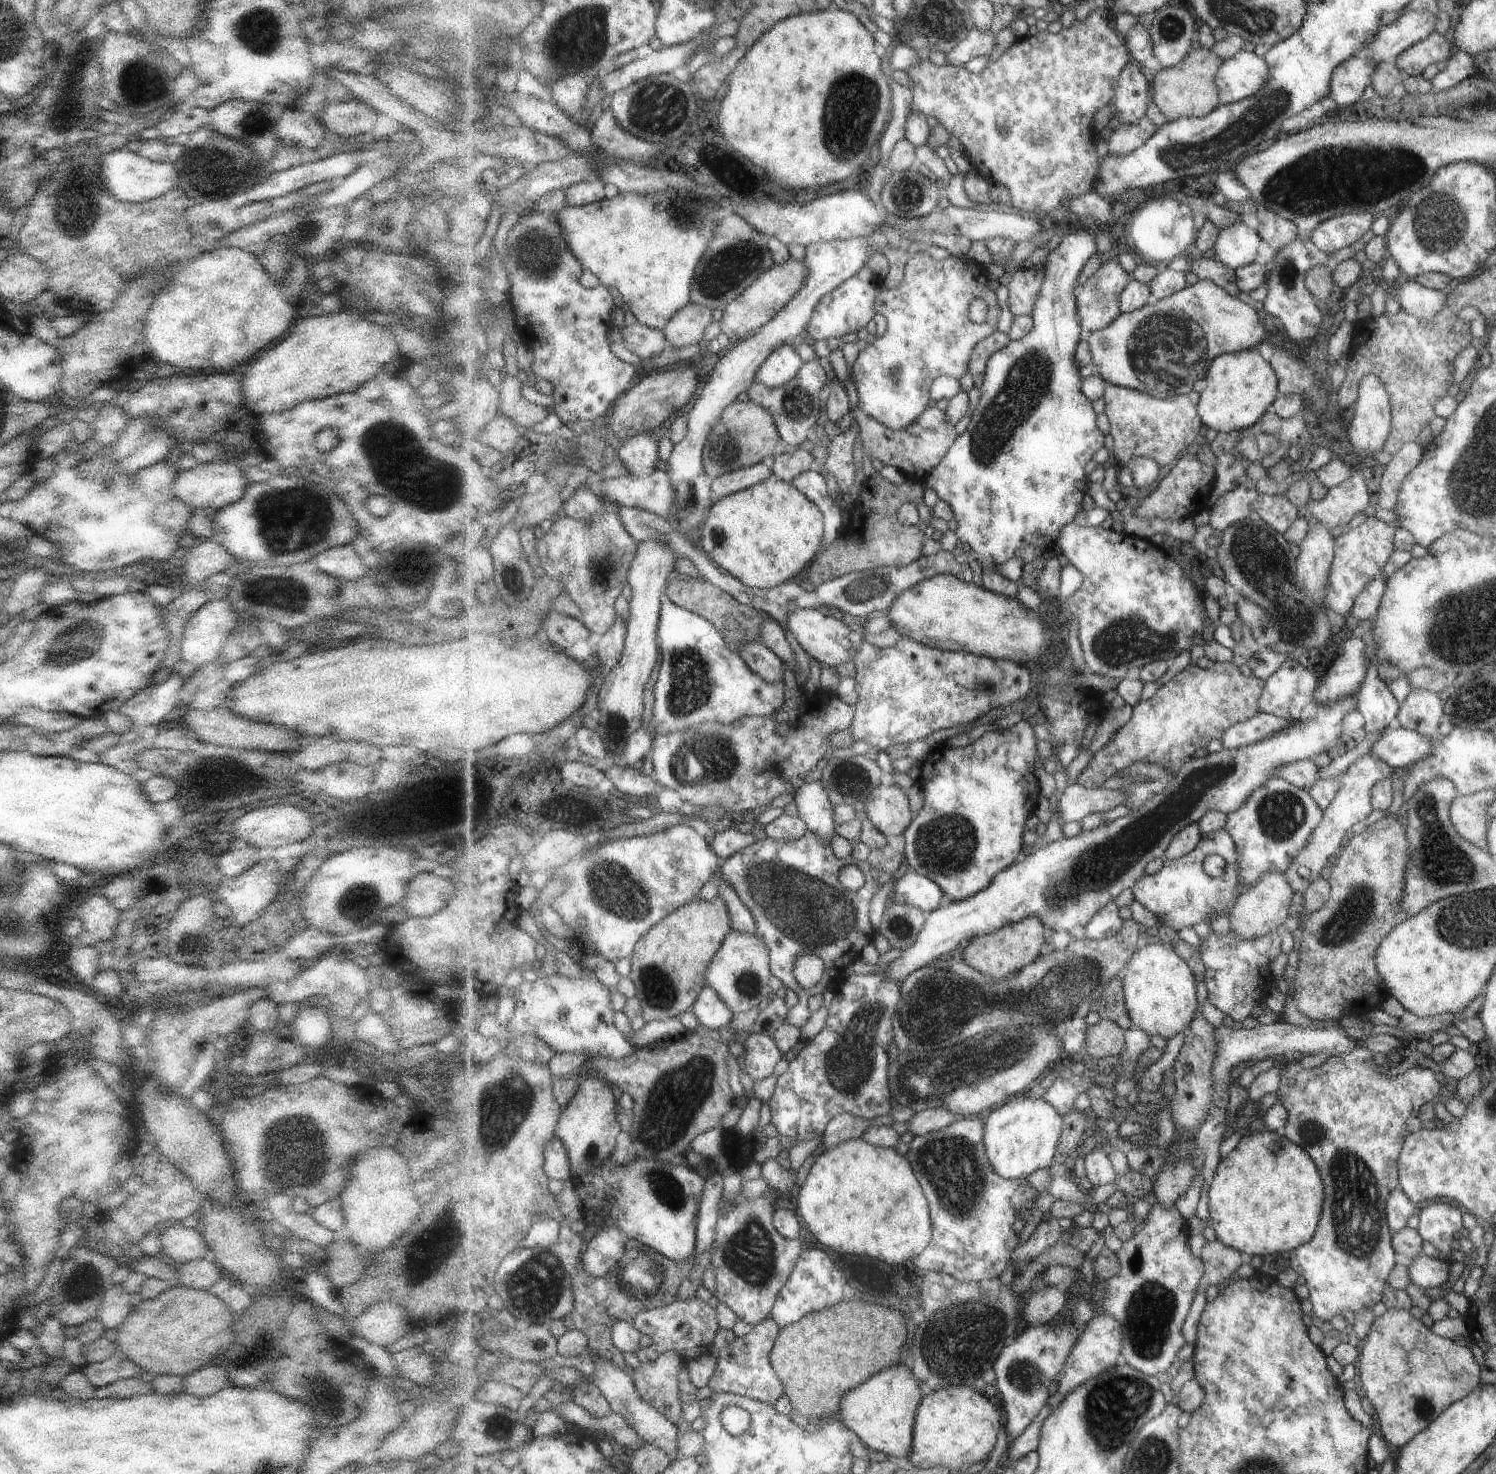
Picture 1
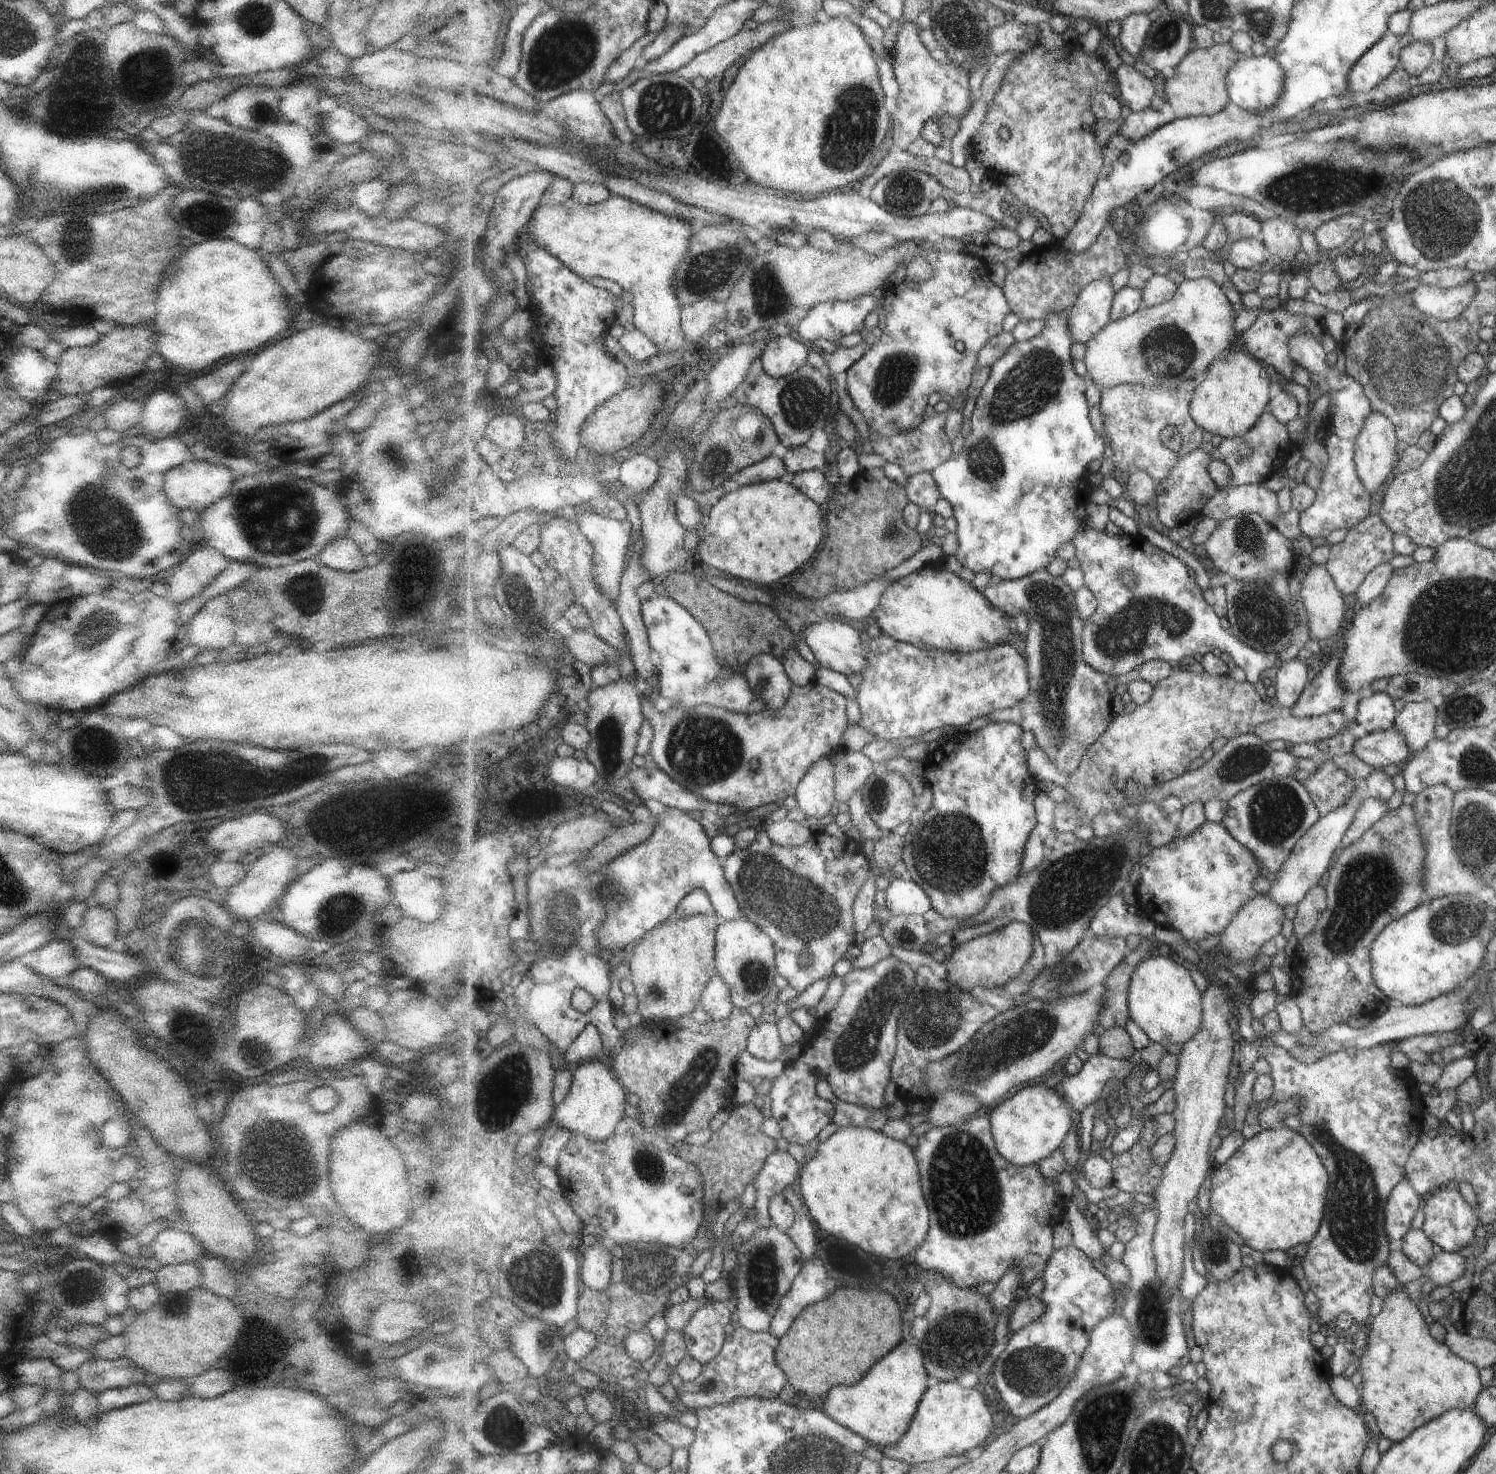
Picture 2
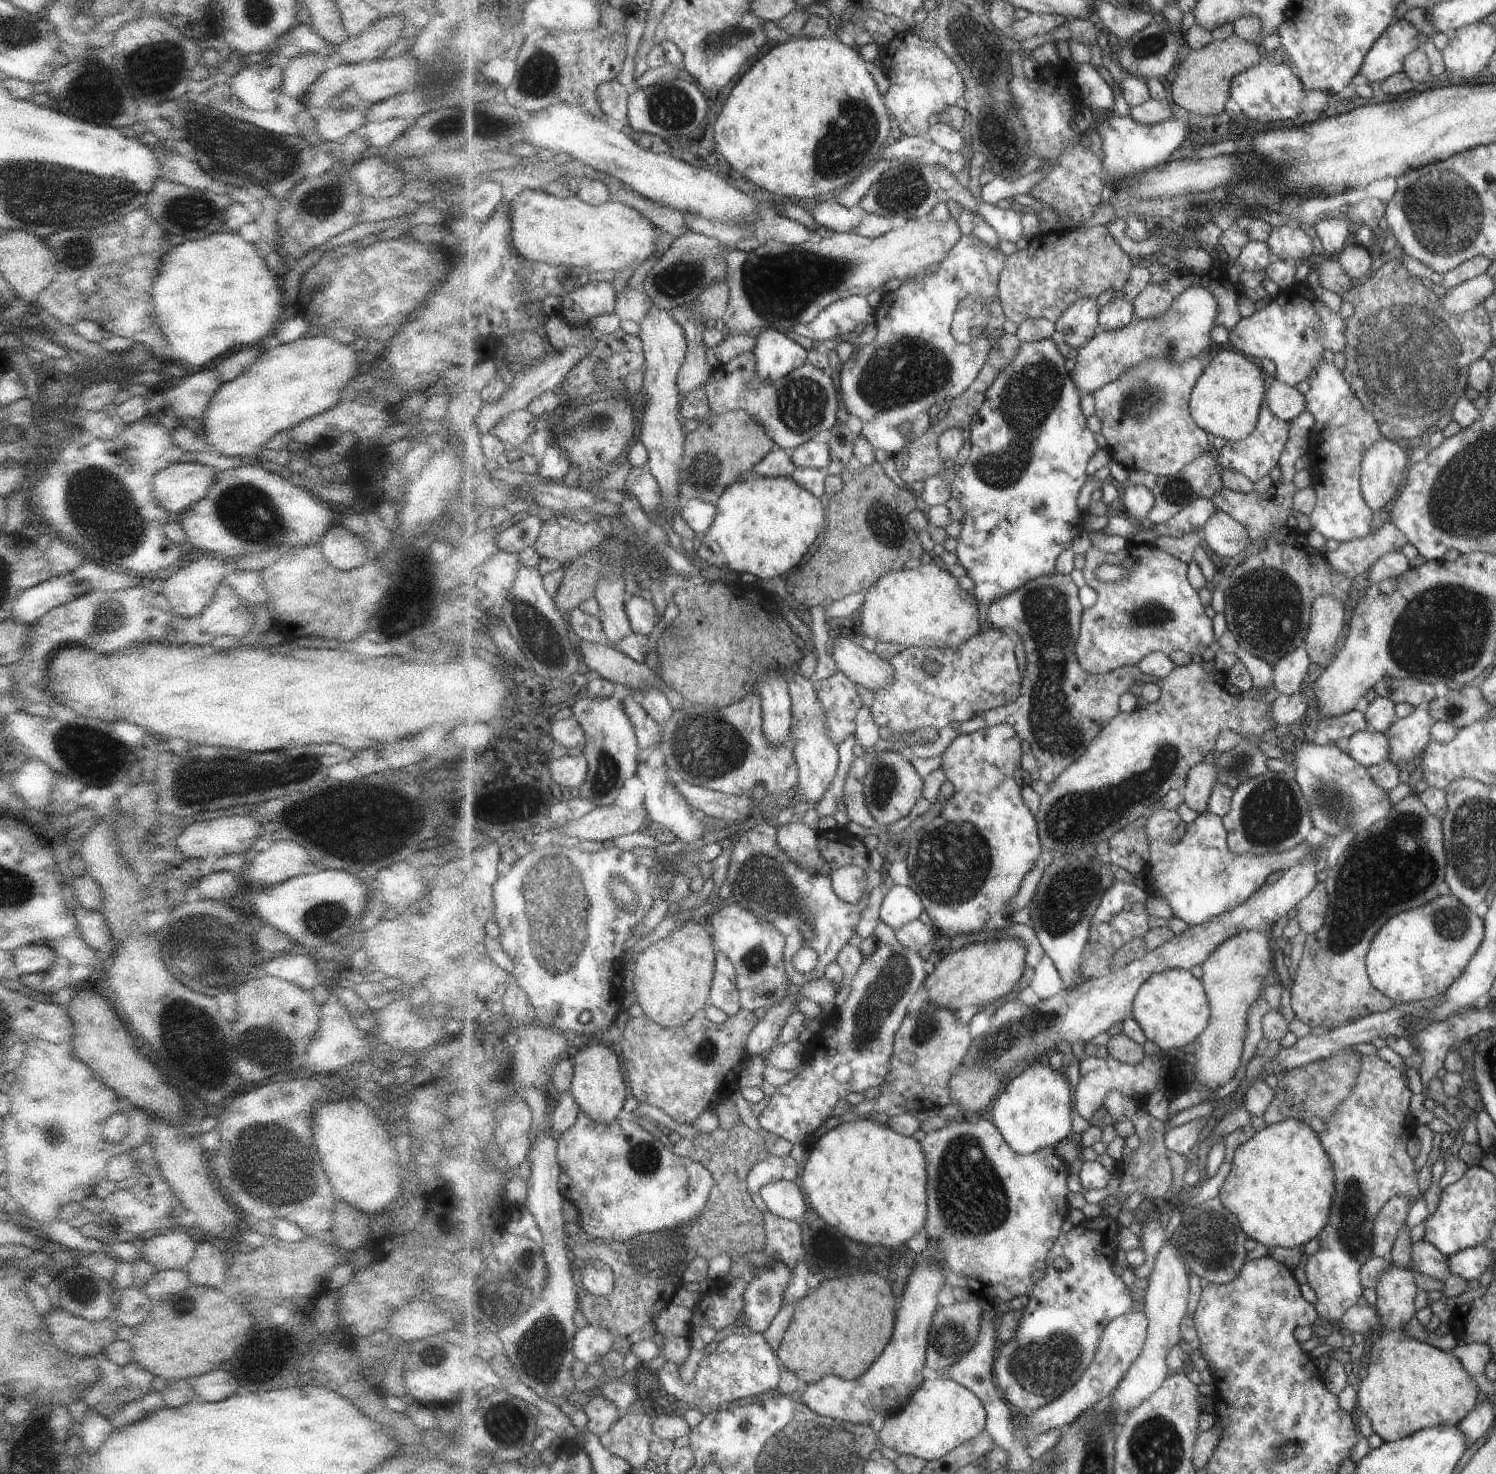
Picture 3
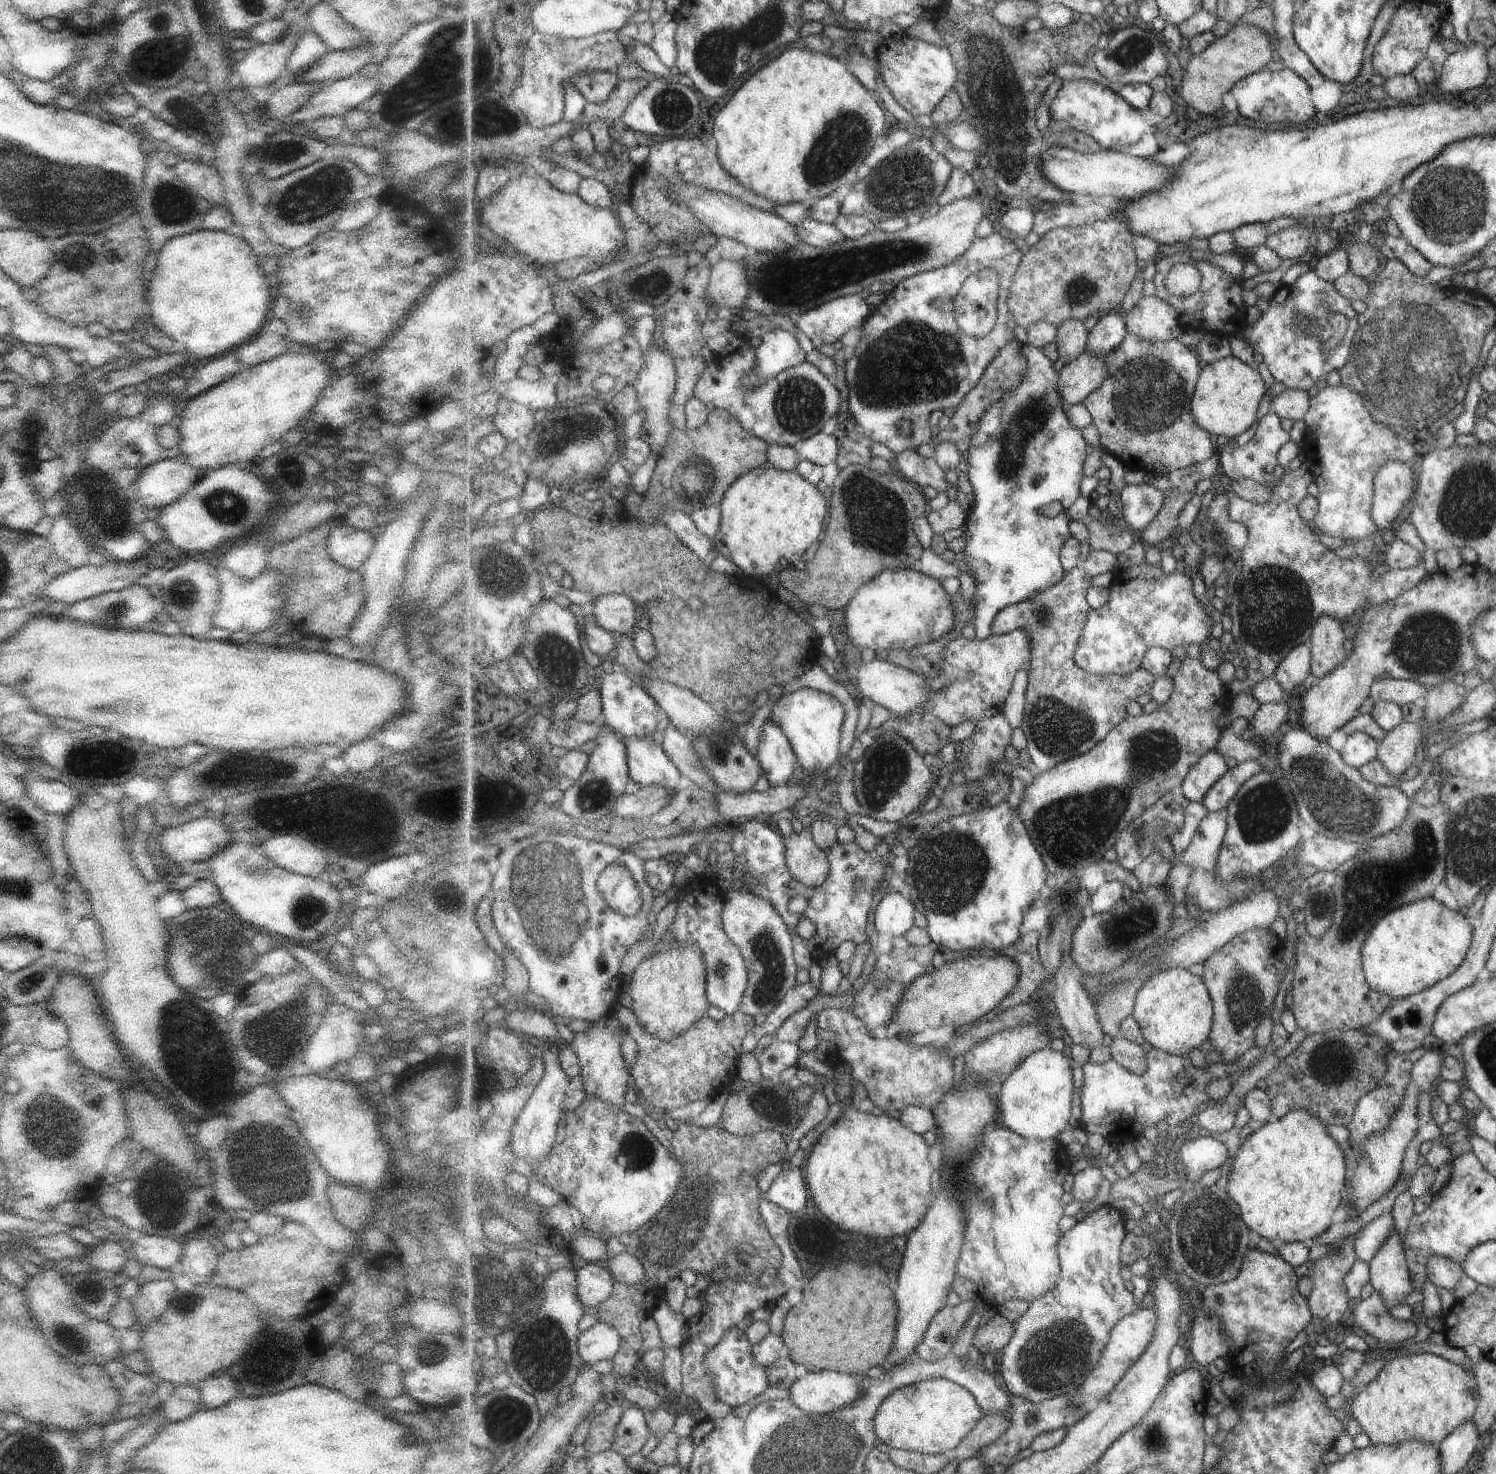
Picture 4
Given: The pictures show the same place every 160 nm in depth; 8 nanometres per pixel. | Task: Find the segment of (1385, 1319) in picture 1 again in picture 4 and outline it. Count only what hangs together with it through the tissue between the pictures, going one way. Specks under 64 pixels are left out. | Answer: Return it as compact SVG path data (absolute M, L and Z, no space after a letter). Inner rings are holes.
M1393 1230L1367 1261L1369 1284L1381 1295L1387 1308L1401 1303L1412 1287L1403 1244L1403 1239ZM1431 1354L1395 1356L1384 1363L1375 1378L1355 1396L1348 1409L1371 1444L1399 1444L1403 1441L1421 1441L1437 1445L1453 1428L1469 1421L1474 1415L1476 1400L1471 1396L1465 1383L1465 1367L1456 1365L1443 1357Z

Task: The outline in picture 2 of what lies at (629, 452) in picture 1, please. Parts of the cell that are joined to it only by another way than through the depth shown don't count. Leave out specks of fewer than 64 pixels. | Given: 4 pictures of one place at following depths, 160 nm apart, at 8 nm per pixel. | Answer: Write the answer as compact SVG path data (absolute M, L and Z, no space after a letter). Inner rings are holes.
M645 452L628 456L619 467L618 480L634 491L649 491L660 477L659 460Z

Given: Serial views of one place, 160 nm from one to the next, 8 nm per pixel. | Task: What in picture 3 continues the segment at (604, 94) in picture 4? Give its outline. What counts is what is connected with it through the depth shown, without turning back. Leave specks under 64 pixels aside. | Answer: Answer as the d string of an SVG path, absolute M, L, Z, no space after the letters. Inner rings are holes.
M613 79L601 85L596 92L597 100L606 116L617 120L623 126L628 123L628 98L631 91L631 87L619 84Z

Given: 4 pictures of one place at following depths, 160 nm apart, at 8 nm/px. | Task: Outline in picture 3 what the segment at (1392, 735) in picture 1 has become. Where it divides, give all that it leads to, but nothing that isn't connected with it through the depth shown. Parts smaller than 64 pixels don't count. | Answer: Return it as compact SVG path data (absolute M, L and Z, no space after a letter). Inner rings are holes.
M1369 730L1356 732L1348 740L1348 753L1362 765L1388 760L1388 742L1384 733Z

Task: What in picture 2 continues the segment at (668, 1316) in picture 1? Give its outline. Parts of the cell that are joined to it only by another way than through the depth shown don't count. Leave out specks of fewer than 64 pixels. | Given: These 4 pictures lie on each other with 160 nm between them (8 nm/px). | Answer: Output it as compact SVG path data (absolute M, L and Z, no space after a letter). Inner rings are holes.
M733 1291L726 1300L710 1299L702 1308L698 1308L691 1316L683 1332L688 1342L688 1354L708 1363L724 1348L726 1341L725 1326L735 1323L738 1309L738 1296Z

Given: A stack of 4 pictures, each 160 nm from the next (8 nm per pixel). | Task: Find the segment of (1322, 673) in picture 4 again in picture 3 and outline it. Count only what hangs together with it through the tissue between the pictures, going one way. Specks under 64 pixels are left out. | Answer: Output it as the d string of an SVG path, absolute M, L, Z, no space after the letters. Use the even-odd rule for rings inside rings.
M1319 595L1313 603L1311 625L1303 646L1312 662L1326 669L1335 658L1335 646L1345 630L1345 604L1332 595Z

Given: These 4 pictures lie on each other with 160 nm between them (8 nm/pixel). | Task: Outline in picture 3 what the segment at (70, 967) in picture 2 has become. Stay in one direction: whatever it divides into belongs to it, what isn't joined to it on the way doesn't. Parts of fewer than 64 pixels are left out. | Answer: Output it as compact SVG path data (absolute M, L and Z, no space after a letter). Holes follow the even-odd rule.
M30 944L19 947L12 952L13 974L17 976L36 973L57 960L54 952L45 945Z

